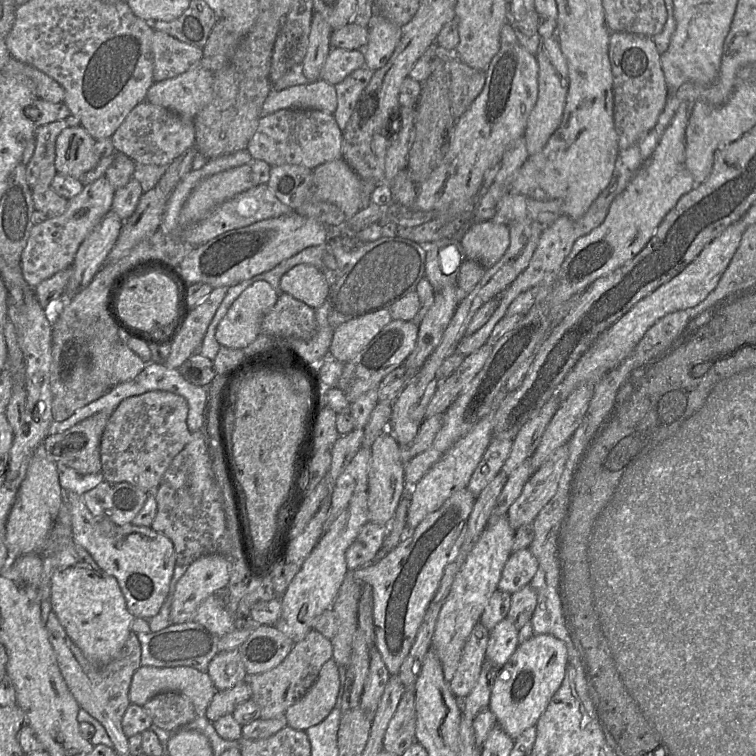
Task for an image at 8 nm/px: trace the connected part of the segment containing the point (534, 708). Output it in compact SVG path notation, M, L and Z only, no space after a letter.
M539 634L520 644L503 666L494 682L489 709L512 739L516 740L526 729L536 725L562 684L567 657L563 641L549 634Z

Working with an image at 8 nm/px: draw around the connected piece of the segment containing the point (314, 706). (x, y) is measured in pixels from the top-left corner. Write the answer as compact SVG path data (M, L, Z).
M331 658L305 695L286 710L287 726L305 731L322 722L334 708L338 691L338 664Z

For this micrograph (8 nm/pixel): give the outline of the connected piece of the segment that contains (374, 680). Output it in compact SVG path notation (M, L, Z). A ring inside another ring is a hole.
M376 646L371 648L369 671L360 700L360 707L373 720L391 675Z

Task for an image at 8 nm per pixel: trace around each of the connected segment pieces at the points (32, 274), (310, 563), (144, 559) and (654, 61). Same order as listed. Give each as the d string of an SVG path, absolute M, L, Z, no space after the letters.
M104 175L85 185L79 194L69 199L63 214L34 224L21 256L22 273L31 287L36 287L42 281L72 265L81 243L111 211L115 192L115 188Z
M359 492L353 496L348 507L323 533L317 545L295 575L281 599L281 615L273 625L294 643L305 638L312 629L312 620L332 605L348 572L345 552L357 538L361 528L369 522L368 492Z
M64 491L72 518L72 537L108 575L116 578L126 600L128 611L135 618L155 616L164 603L176 566L172 541L151 527L133 523L117 525L110 520L94 517L81 496L73 491Z
M611 32L608 52L613 76L614 126L618 147L622 151L639 142L655 127L669 90L660 63L660 53L651 37Z

